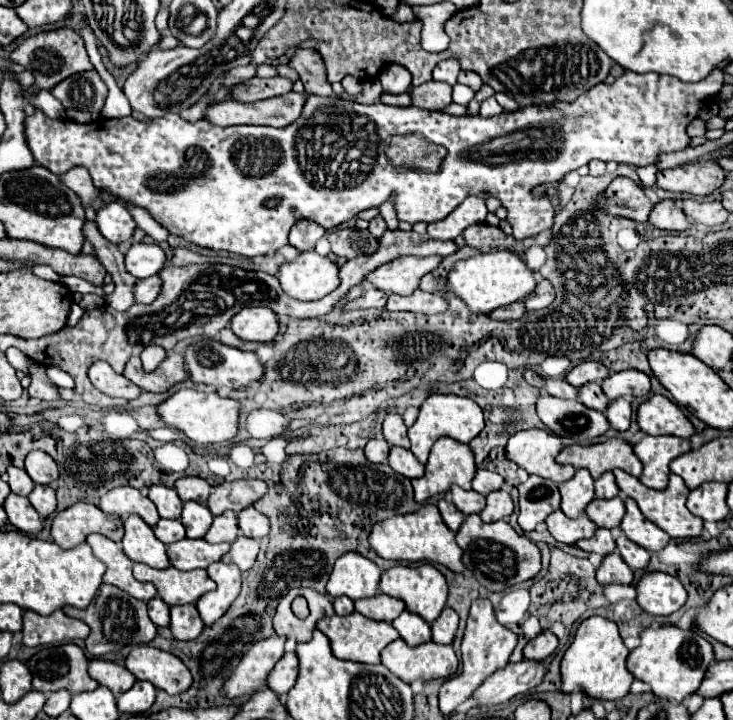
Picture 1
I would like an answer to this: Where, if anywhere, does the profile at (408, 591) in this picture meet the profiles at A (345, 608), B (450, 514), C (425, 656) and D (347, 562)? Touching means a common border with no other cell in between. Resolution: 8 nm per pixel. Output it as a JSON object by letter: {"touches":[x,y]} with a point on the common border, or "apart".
{"A":"apart","B":"apart","C":"apart","D":{"touches":[379,581]}}

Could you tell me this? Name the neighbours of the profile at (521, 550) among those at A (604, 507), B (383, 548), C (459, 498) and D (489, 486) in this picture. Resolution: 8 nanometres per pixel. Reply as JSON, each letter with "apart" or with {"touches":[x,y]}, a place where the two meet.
{"A":"apart","B":{"touches":[462,552]},"C":{"touches":[472,513]},"D":"apart"}

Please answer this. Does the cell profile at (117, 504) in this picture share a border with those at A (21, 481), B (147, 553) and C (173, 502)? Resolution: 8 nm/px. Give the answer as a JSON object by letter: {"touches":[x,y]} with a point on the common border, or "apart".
{"A":"apart","B":{"touches":[139,517]},"C":{"touches":[154,504]}}

